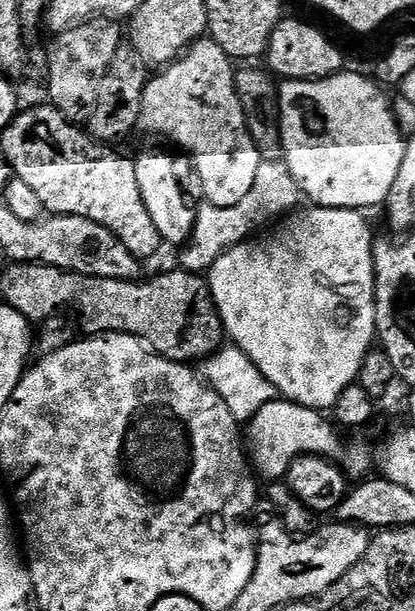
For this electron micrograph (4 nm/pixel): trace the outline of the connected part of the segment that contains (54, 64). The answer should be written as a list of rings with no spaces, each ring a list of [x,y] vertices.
[[[91,20],[80,24],[69,32],[59,32],[52,37],[53,45],[49,48],[49,57],[45,60],[45,88],[49,91],[48,103],[58,108],[67,119],[74,122],[88,121],[97,105],[99,82],[115,50],[123,46],[123,28],[120,23],[106,20]]]

